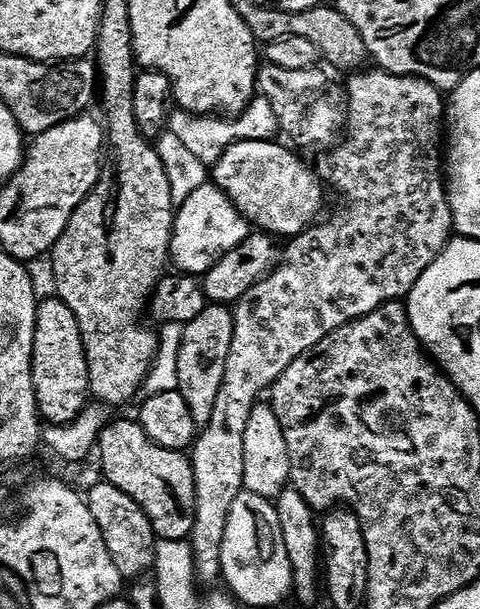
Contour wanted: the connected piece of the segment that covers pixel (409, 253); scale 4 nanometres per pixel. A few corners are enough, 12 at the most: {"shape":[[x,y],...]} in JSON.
{"shape":[[359,70],[317,175],[344,204],[234,305],[189,452],[223,571],[259,396],[399,302],[453,236],[428,80]]}

